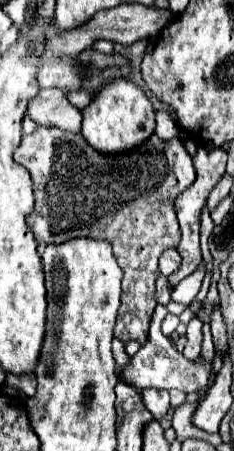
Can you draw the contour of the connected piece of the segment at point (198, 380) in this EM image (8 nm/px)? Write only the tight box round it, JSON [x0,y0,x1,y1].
[119,304,213,394]

